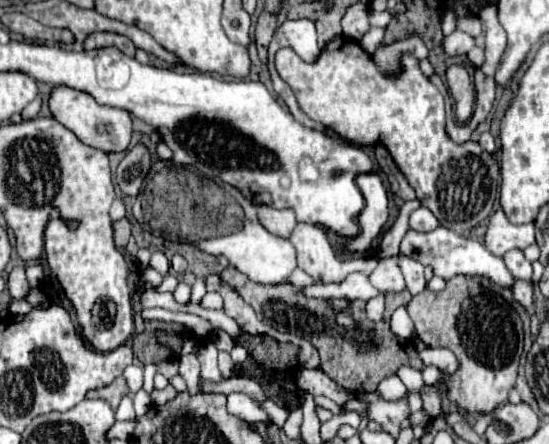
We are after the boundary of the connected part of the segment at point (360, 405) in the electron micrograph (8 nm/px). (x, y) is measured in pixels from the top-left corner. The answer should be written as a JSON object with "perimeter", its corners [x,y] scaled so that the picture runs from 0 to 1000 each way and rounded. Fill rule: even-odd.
{"perimeter":[[[639,896],[636,905],[628,905],[625,910],[625,919],[628,923],[636,923],[636,928],[650,928],[658,941],[668,941],[668,910],[661,905],[661,901],[654,901],[654,896]]]}

